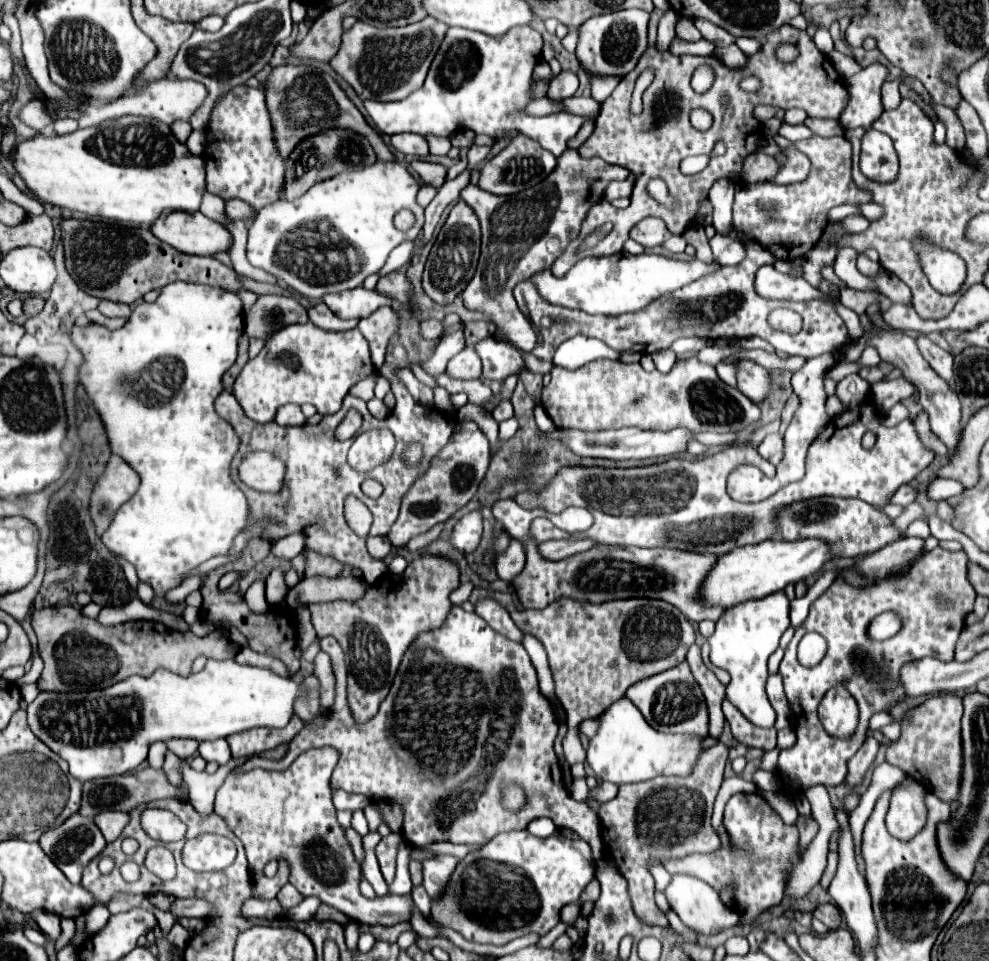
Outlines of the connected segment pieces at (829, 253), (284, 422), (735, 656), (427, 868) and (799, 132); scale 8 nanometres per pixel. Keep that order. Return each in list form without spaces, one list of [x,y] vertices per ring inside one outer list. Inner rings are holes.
[[[824,246],[808,252],[804,260],[804,280],[810,282],[814,288],[818,288],[822,282],[820,270],[824,266],[832,266],[832,260],[836,260],[836,252],[838,252],[838,246]]]
[[[286,404],[286,406],[282,406],[282,408],[278,410],[278,414],[276,414],[276,422],[278,422],[280,426],[300,426],[300,424],[306,422],[306,418],[304,418],[300,406]]]
[[[774,592],[760,600],[748,600],[736,604],[716,620],[716,630],[708,638],[710,660],[714,666],[724,668],[730,674],[730,684],[726,686],[726,698],[756,726],[772,728],[776,712],[770,706],[764,684],[768,678],[768,658],[778,648],[780,636],[790,626],[788,620],[790,600],[782,592]]]
[[[434,856],[424,860],[422,866],[424,866],[424,888],[430,894],[430,898],[436,898],[448,884],[448,878],[454,872],[454,868],[458,866],[458,858]]]
[[[782,122],[780,130],[778,130],[778,136],[786,138],[786,140],[790,140],[790,142],[798,142],[798,140],[810,138],[810,136],[812,136],[812,130],[806,128],[804,124],[800,124],[800,126],[790,126],[790,124]]]

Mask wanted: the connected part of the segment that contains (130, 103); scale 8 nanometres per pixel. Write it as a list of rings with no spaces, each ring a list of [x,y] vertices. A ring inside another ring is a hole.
[[[164,78],[164,80],[156,80],[150,82],[144,90],[130,94],[130,96],[122,96],[110,104],[98,106],[98,104],[82,104],[80,112],[82,116],[78,118],[78,128],[88,128],[88,126],[98,126],[104,120],[110,118],[118,118],[124,114],[134,114],[134,116],[144,116],[144,118],[152,118],[152,120],[160,120],[164,124],[172,124],[176,120],[188,120],[192,116],[192,112],[202,104],[206,96],[206,88],[198,82],[192,80],[176,80],[176,78]]]

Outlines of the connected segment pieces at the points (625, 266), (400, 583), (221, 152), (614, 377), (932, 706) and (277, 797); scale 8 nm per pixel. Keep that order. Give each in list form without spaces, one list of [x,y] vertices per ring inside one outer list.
[[[618,252],[614,256],[606,258],[584,258],[576,266],[570,268],[570,272],[562,278],[556,278],[550,270],[538,272],[532,276],[532,282],[538,290],[538,294],[564,308],[578,308],[588,314],[606,314],[606,316],[618,316],[626,312],[636,312],[646,308],[652,300],[658,296],[664,296],[688,282],[698,280],[700,276],[706,276],[716,268],[714,264],[704,264],[700,260],[676,260],[662,254],[638,254],[632,256],[628,252]]]
[[[422,554],[414,558],[400,576],[384,574],[378,582],[368,586],[368,592],[364,592],[360,600],[310,604],[316,634],[320,638],[332,636],[344,648],[348,666],[348,706],[356,722],[368,722],[378,712],[406,648],[420,632],[444,624],[452,608],[448,596],[458,586],[460,570],[456,562],[444,556]]]
[[[242,84],[222,94],[206,124],[206,146],[202,158],[206,164],[208,192],[224,200],[242,198],[252,204],[254,210],[260,210],[280,198],[284,162],[274,144],[274,130],[262,88]]]
[[[680,358],[676,360],[674,368],[668,372],[668,374],[660,374],[658,370],[654,372],[644,372],[644,368],[640,364],[624,364],[620,360],[594,360],[594,362],[588,362],[586,366],[578,368],[578,370],[566,370],[566,368],[560,368],[556,366],[552,370],[552,380],[550,384],[542,390],[542,396],[544,396],[544,410],[546,414],[552,418],[552,422],[556,424],[556,428],[578,428],[578,430],[610,430],[610,428],[626,428],[626,426],[634,426],[634,428],[640,428],[640,430],[662,430],[662,432],[668,432],[672,428],[688,428],[690,432],[736,432],[736,430],[742,430],[746,426],[750,426],[752,422],[756,422],[760,418],[760,410],[756,404],[752,404],[752,400],[748,400],[738,388],[732,388],[728,384],[724,384],[716,370],[708,364],[702,364],[698,362],[696,358]]]
[[[958,694],[930,696],[916,708],[906,710],[900,724],[900,738],[886,748],[886,762],[904,770],[918,780],[928,792],[944,802],[960,798],[960,768],[962,768],[962,740],[960,740],[962,698]]]
[[[312,748],[302,752],[288,770],[260,770],[254,768],[244,774],[228,774],[224,784],[216,792],[214,812],[228,824],[228,828],[242,840],[246,848],[246,856],[250,862],[250,870],[254,876],[262,876],[266,862],[270,860],[286,860],[290,864],[290,884],[298,888],[302,896],[318,896],[324,904],[330,904],[344,912],[346,916],[356,918],[368,926],[394,926],[398,922],[408,922],[412,916],[412,896],[386,896],[368,900],[360,894],[360,866],[354,860],[352,848],[344,836],[342,826],[336,820],[336,808],[330,796],[330,776],[338,762],[338,752],[334,748]]]

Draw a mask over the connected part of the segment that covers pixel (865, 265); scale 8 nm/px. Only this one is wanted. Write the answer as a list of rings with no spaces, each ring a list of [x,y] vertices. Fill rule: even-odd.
[[[858,256],[858,270],[862,272],[862,274],[866,274],[866,276],[876,276],[876,274],[880,274],[880,272],[884,272],[884,268],[880,270],[880,264],[878,262],[872,262],[872,260],[868,260],[866,256]]]

